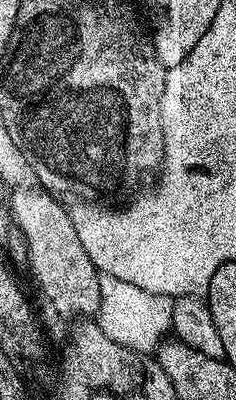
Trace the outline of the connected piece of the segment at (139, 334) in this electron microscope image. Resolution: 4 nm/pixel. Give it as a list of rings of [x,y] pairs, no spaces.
[[[102,275],[97,285],[99,308],[96,323],[111,341],[144,354],[154,353],[170,333],[173,298],[153,294],[129,282],[121,282],[112,276]]]

